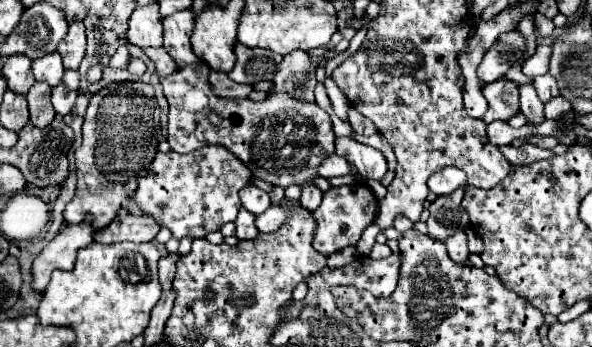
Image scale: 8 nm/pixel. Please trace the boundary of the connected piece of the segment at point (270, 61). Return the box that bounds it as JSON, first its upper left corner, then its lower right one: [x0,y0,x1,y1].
[229,43,279,85]

